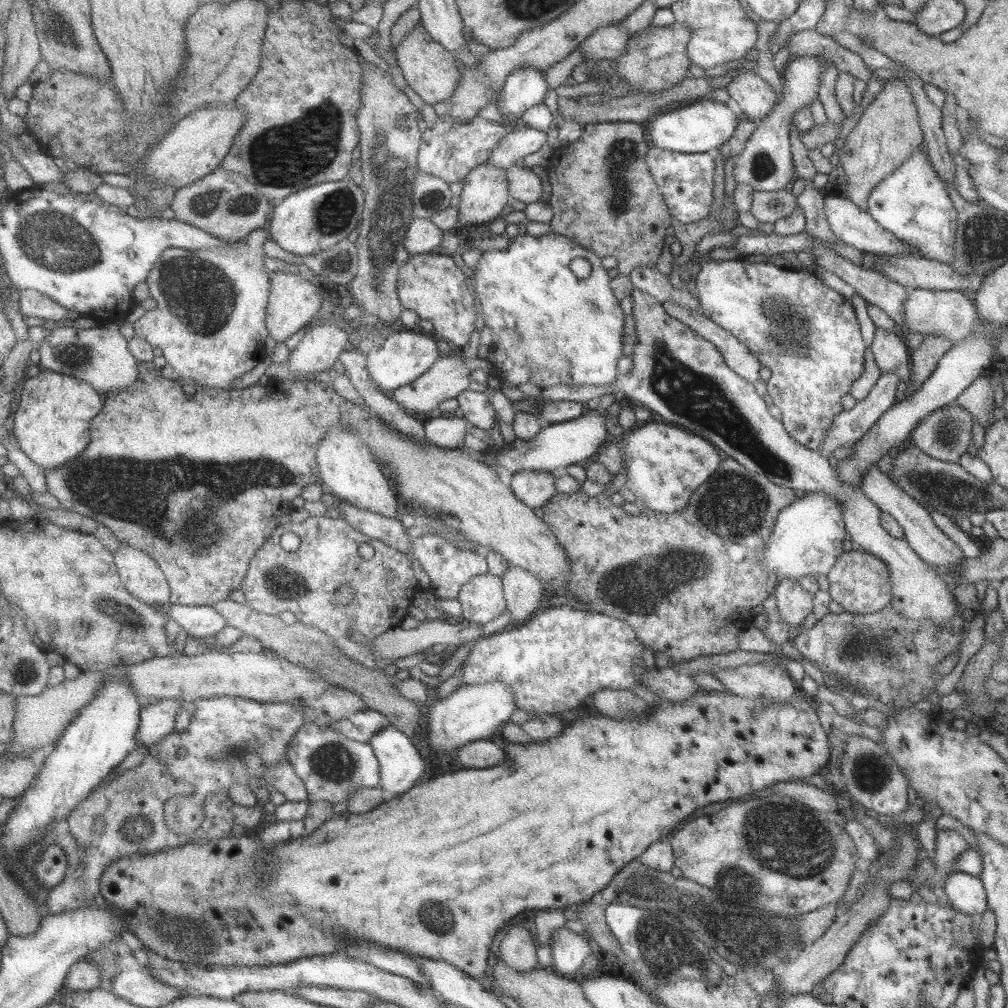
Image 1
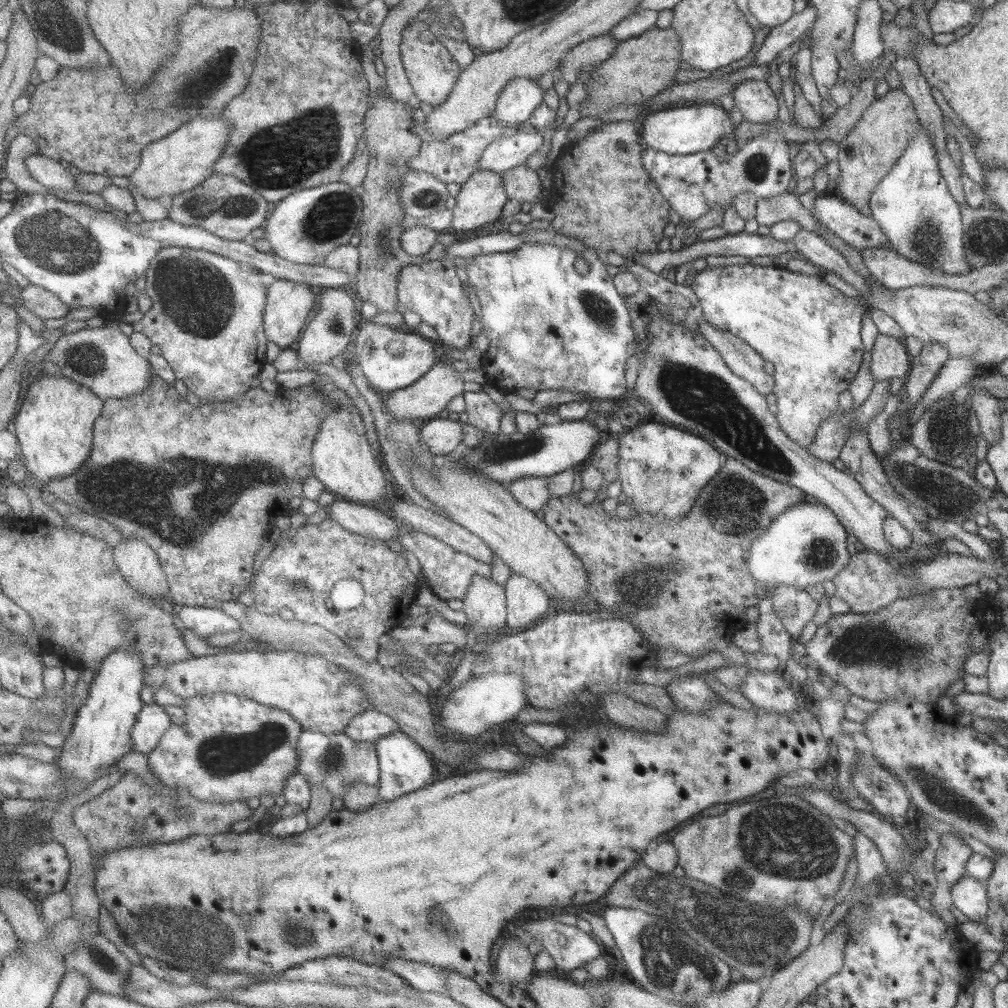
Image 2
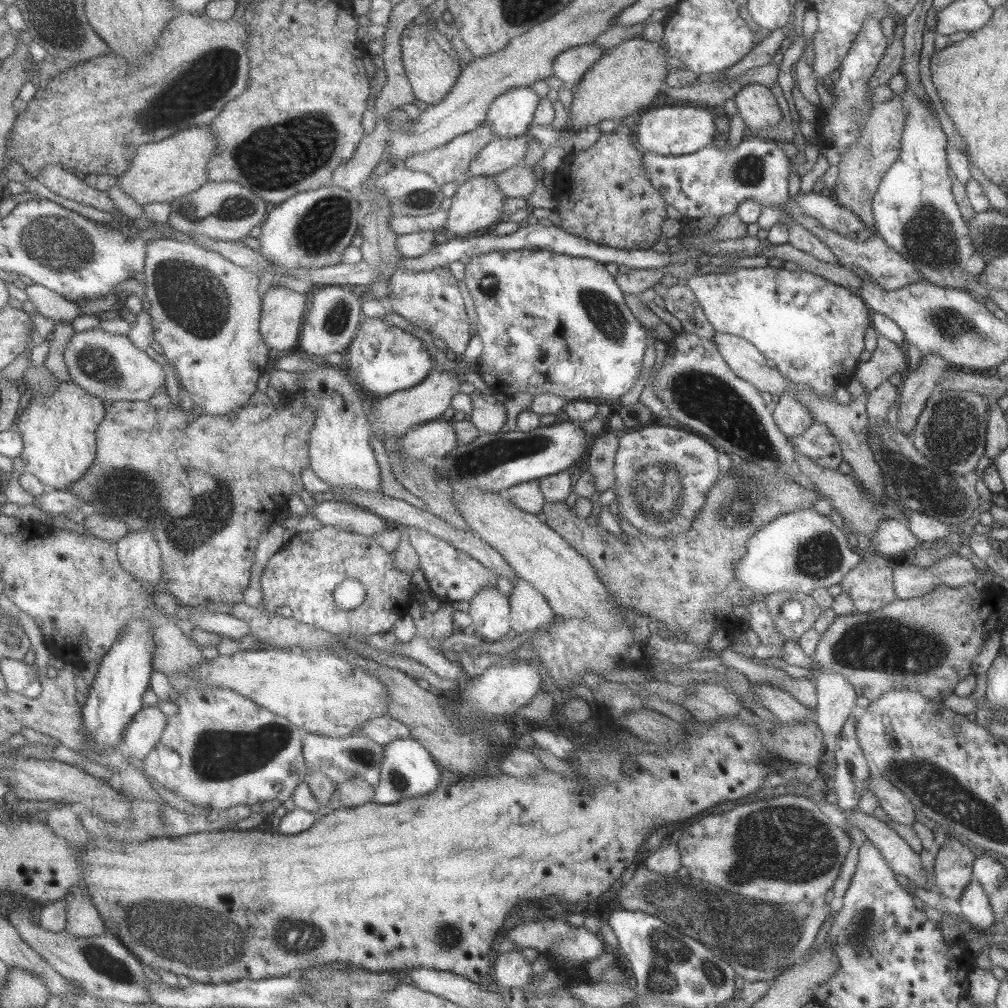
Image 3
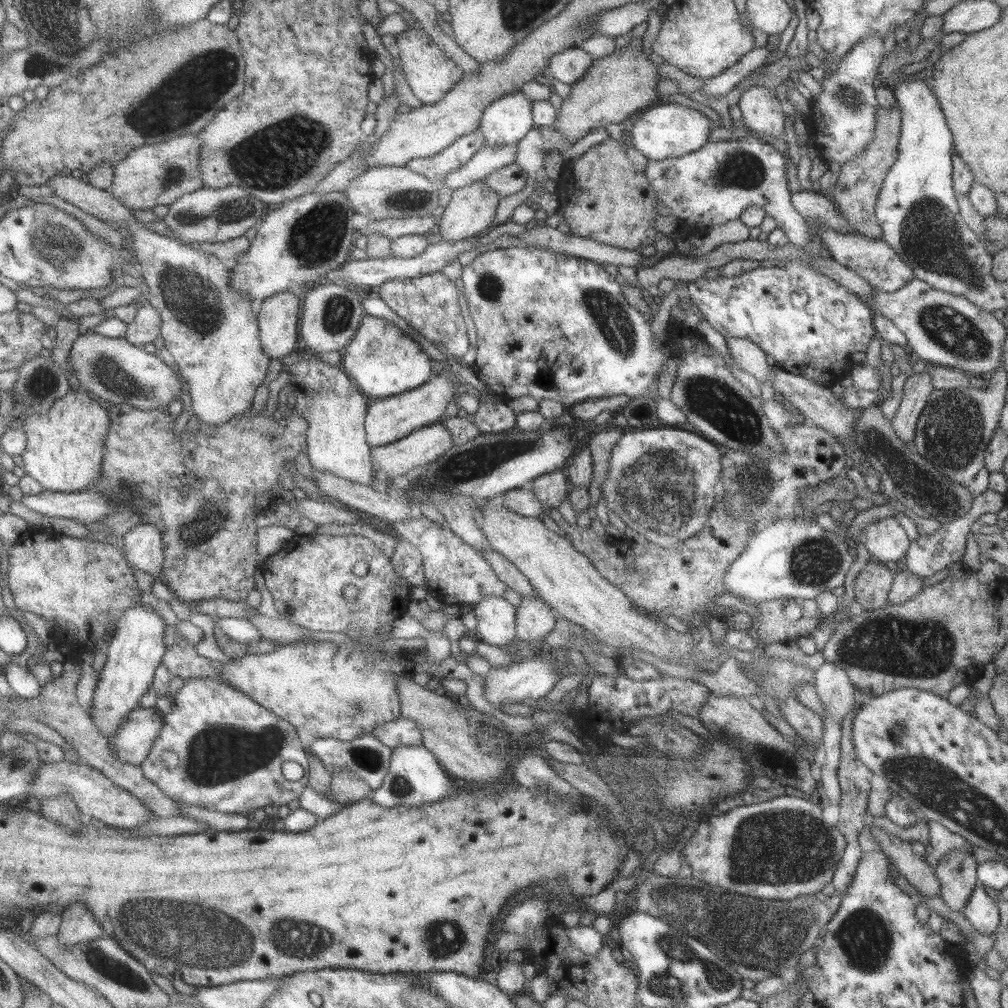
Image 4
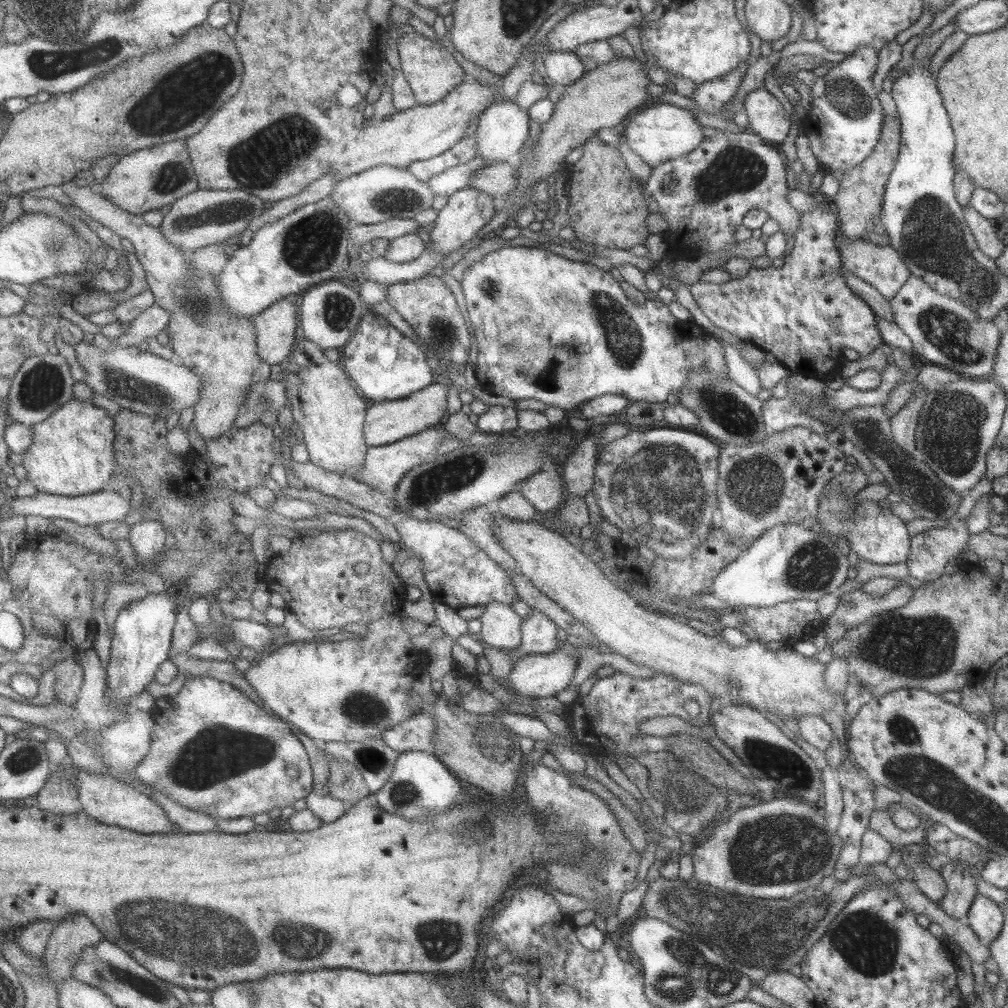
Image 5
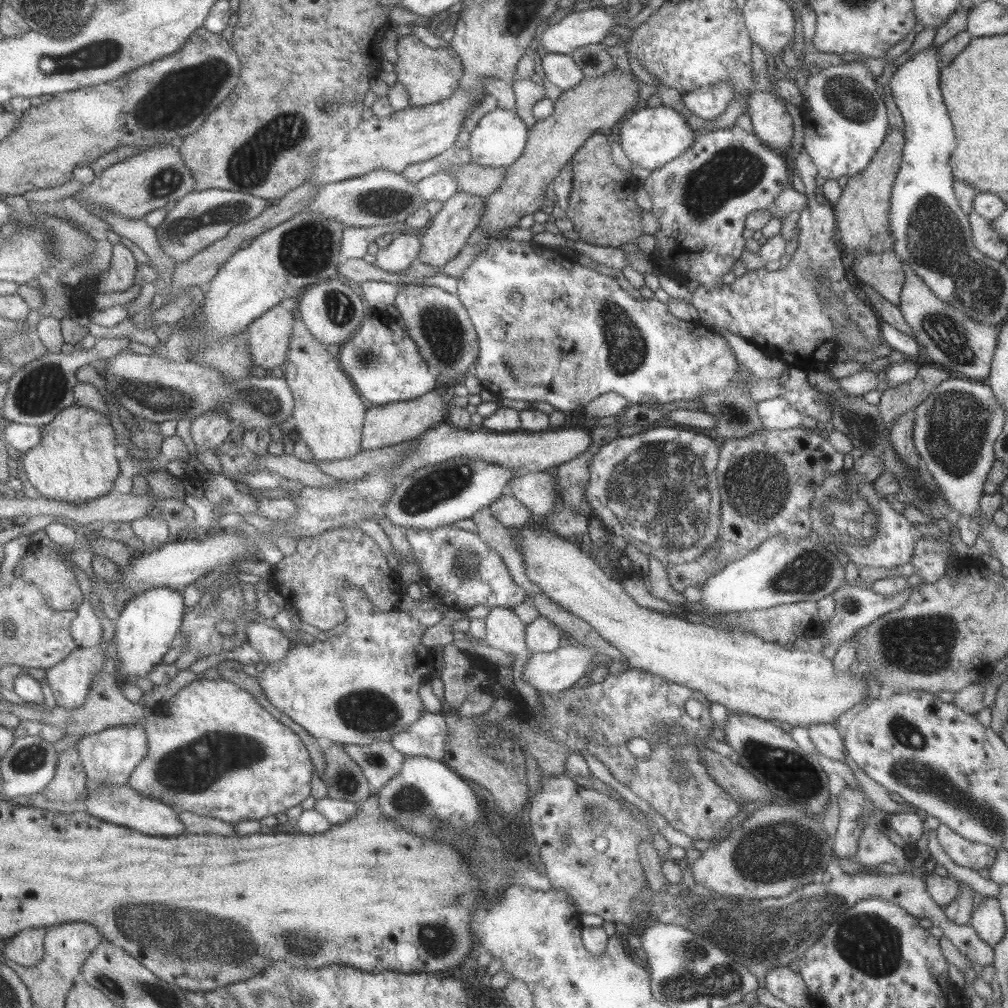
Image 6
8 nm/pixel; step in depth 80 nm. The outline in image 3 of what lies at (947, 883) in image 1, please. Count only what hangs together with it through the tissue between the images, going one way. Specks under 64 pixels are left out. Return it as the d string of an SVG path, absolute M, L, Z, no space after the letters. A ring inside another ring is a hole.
M969 881L958 898L961 917L976 928L987 928L993 923L993 913L987 901L988 890L977 881Z

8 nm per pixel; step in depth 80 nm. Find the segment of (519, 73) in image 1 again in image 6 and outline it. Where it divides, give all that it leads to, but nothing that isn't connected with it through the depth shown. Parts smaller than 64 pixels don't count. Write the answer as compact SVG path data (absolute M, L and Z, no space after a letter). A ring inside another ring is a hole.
M497 106L485 113L471 131L466 145L469 150L469 163L489 168L507 168L522 154L528 137L528 128L512 110Z

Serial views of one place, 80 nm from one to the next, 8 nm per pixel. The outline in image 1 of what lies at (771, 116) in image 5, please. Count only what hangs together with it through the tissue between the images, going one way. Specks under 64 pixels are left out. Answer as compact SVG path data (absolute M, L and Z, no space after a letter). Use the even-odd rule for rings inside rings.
M752 70L737 74L727 84L725 90L728 96L737 103L739 110L749 120L756 122L765 117L777 102L771 86Z

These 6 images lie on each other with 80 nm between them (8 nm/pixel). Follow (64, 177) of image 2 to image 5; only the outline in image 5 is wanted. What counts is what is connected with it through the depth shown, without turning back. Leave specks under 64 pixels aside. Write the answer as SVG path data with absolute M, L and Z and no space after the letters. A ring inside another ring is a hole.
M75 181L64 182L62 184L63 191L66 195L72 199L72 204L79 208L83 213L93 218L95 221L101 223L102 225L108 227L117 235L122 238L128 239L136 250L137 258L141 262L143 269L145 270L146 280L148 286L150 287L151 293L155 294L156 297L156 305L163 307L165 310L170 312L170 323L168 324L168 332L169 332L169 340L170 346L173 348L175 352L175 358L180 361L183 366L189 366L191 370L194 370L197 374L200 374L204 383L202 384L202 396L199 399L198 405L194 409L194 418L195 427L197 433L200 434L203 440L214 439L223 436L229 429L233 428L233 424L235 424L235 420L237 420L237 416L242 413L244 410L244 404L246 404L248 399L248 390L252 388L253 385L258 382L265 382L269 376L271 376L271 366L270 364L259 354L259 345L258 345L258 334L257 327L254 322L254 319L250 319L247 317L234 317L230 310L223 304L223 300L221 300L221 292L220 291L220 278L218 276L211 275L200 275L194 271L194 264L192 263L192 255L185 254L181 249L178 249L175 245L172 245L172 242L167 240L167 237L164 236L162 231L154 226L151 226L145 222L143 215L136 215L128 210L125 210L123 207L120 207L118 204L115 204L112 200L109 200L107 196L99 191L96 191L96 188L91 186L90 184L86 184L84 186L77 186Z

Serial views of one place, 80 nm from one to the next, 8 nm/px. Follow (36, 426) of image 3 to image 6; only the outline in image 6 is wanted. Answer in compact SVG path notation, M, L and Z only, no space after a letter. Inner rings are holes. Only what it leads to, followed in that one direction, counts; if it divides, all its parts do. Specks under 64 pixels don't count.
M74 404L43 427L40 445L28 450L22 458L23 469L39 495L69 504L85 504L113 492L121 466L117 460L119 442L109 416L94 408Z

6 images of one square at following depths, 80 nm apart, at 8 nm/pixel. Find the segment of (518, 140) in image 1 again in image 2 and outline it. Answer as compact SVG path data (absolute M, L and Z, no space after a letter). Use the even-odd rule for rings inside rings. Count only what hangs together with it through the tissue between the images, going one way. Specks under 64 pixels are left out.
M531 130L507 131L481 153L477 170L491 170L496 173L524 165L528 156L542 147L541 132Z

